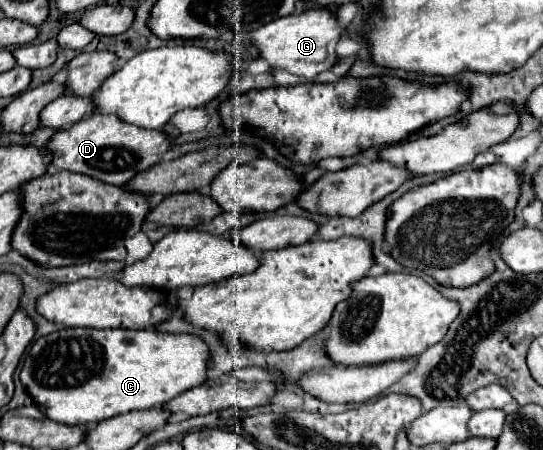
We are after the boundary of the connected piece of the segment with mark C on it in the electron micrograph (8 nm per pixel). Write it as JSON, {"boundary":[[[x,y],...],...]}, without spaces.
{"boundary":[[[65,327],[29,345],[21,383],[53,421],[89,425],[135,409],[163,407],[179,393],[203,385],[209,361],[207,343],[191,333]]]}

